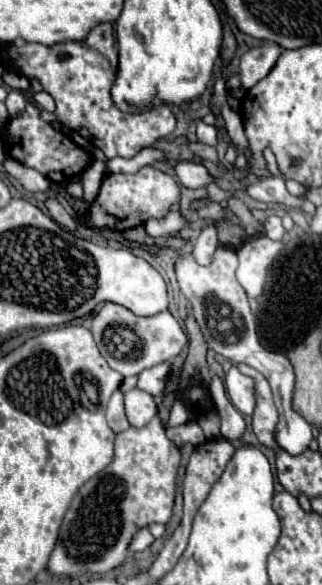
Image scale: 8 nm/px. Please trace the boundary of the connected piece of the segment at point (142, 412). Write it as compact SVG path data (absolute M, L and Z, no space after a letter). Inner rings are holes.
M138 388L124 394L124 408L126 408L126 418L134 428L146 426L156 414L156 404L152 396Z

